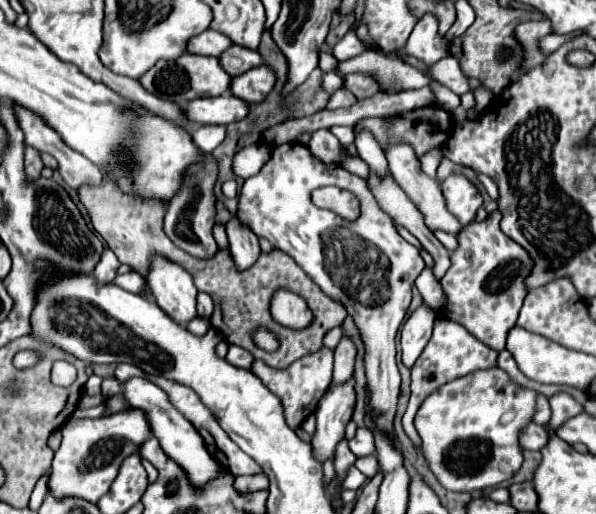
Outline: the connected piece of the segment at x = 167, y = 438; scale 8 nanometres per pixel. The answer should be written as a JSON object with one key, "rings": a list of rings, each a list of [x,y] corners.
{"rings":[[[131,377],[127,383],[119,383],[117,379],[105,379],[103,381],[103,397],[109,399],[113,395],[123,395],[125,401],[131,405],[131,407],[137,407],[137,409],[143,409],[147,413],[147,419],[151,421],[151,431],[153,435],[159,439],[163,451],[175,459],[187,473],[189,473],[189,479],[193,485],[201,487],[205,485],[207,481],[211,481],[217,471],[221,469],[219,463],[207,453],[207,447],[203,443],[203,437],[195,431],[193,423],[189,419],[185,419],[185,415],[181,415],[175,407],[171,407],[169,399],[167,399],[167,393],[163,389],[159,389],[155,383],[151,383],[147,377]]]}

